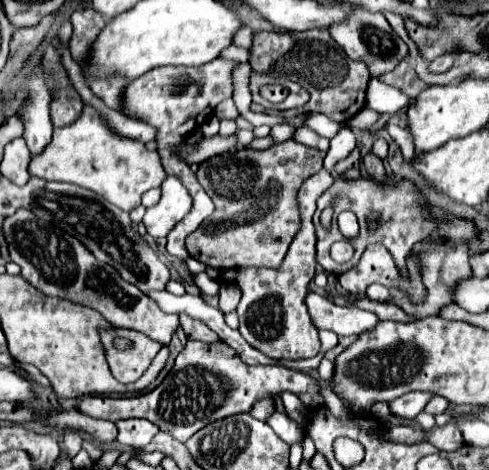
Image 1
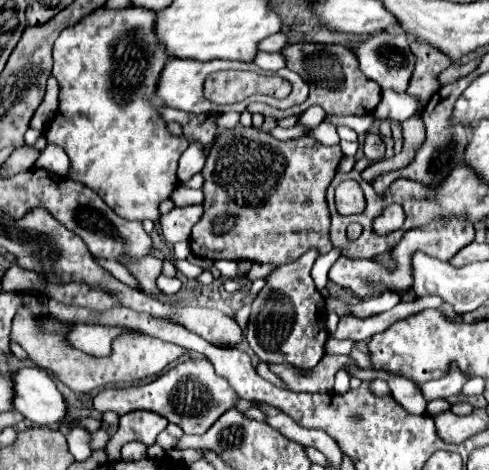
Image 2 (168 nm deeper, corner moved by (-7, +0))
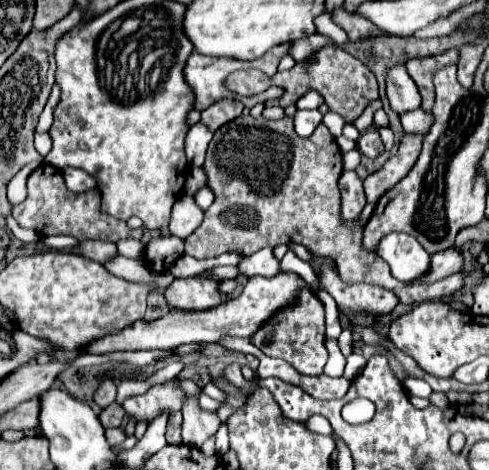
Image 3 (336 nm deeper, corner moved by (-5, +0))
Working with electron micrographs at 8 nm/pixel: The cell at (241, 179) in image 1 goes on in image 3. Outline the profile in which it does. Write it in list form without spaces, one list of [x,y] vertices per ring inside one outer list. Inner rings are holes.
[[[240,115],[232,119],[230,123],[222,125],[208,147],[206,153],[206,163],[204,171],[208,177],[208,187],[214,193],[214,203],[208,207],[204,213],[202,225],[184,239],[186,253],[204,259],[204,257],[216,257],[222,253],[238,251],[242,255],[252,255],[262,247],[276,247],[276,245],[290,245],[290,243],[300,243],[304,245],[310,253],[332,259],[334,265],[338,267],[338,275],[346,283],[374,283],[380,287],[386,287],[388,291],[394,291],[398,299],[408,305],[420,305],[424,301],[434,301],[440,297],[448,297],[462,289],[466,277],[470,275],[468,271],[460,271],[458,275],[450,275],[438,283],[402,283],[392,277],[390,267],[378,259],[378,255],[362,249],[362,227],[356,221],[342,223],[340,221],[340,191],[338,191],[338,177],[342,175],[342,151],[336,145],[336,139],[330,135],[326,125],[318,125],[312,137],[302,139],[294,133],[294,125],[290,117],[284,117],[280,121],[268,121],[264,117],[250,117],[250,115]]]

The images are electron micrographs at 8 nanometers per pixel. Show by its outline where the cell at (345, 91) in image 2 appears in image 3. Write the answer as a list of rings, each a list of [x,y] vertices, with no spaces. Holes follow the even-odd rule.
[[[324,47],[324,49],[316,51],[308,61],[296,61],[296,65],[292,69],[276,73],[272,79],[276,79],[274,83],[282,85],[286,89],[286,93],[282,99],[266,101],[265,107],[286,108],[288,105],[294,105],[302,95],[306,95],[306,91],[316,91],[324,97],[330,111],[342,115],[348,123],[358,119],[362,115],[362,111],[368,107],[368,103],[380,97],[378,81],[372,75],[372,71],[362,61],[358,61],[356,57],[352,57],[350,53],[346,53],[340,47]]]

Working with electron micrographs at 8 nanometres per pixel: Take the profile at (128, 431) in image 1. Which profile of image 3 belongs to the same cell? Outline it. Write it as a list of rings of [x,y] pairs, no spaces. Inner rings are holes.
[[[166,381],[162,385],[154,385],[152,389],[148,389],[144,395],[136,395],[136,397],[128,397],[124,401],[124,411],[130,419],[134,419],[136,423],[146,421],[150,423],[150,419],[154,419],[154,415],[158,415],[158,411],[180,411],[184,401],[182,391],[178,391],[178,383],[176,381]]]

